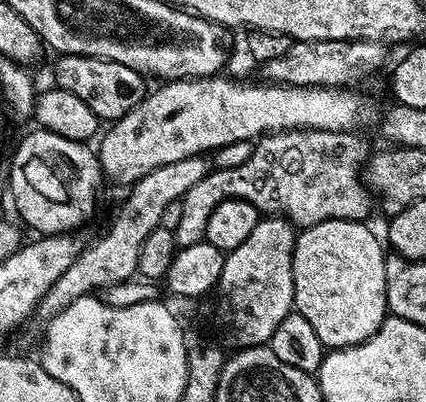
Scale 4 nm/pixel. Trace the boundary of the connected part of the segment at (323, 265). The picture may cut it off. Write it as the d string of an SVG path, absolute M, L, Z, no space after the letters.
M326 221L325 223L317 223L313 227L302 230L295 238L295 254L293 255L294 308L302 317L309 319L309 327L313 327L313 331L317 331L317 339L321 339L321 343L328 350L348 349L350 345L360 345L362 341L367 341L375 334L388 316L387 292L385 291L385 263L387 257L385 252L383 253L384 242L380 241L375 238L374 231L363 221Z

